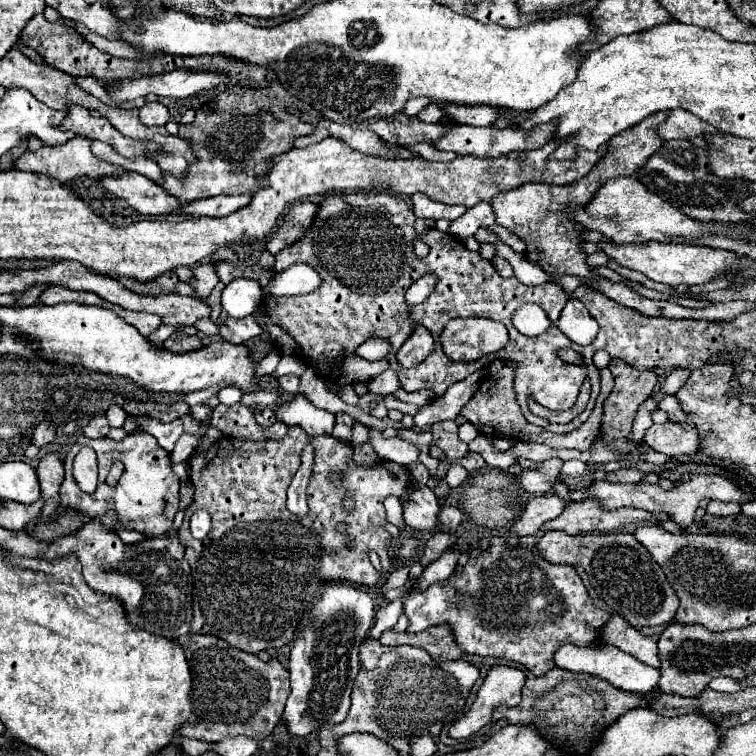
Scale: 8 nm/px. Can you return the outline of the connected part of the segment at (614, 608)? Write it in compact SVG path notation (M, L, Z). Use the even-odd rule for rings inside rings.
M547 531L537 549L541 555L551 563L565 563L565 565L581 565L591 575L595 571L597 595L605 599L611 613L621 615L627 623L635 629L645 625L665 625L673 621L675 611L679 607L679 599L665 579L661 567L653 561L653 557L643 551L633 535L629 533L603 533L603 535L567 535L563 531ZM593 559L597 559L593 569Z

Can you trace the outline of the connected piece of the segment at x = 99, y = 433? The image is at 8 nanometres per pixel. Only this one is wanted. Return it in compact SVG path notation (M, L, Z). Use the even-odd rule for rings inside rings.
M104 414L96 415L83 429L83 434L89 438L96 439L108 435L110 426Z

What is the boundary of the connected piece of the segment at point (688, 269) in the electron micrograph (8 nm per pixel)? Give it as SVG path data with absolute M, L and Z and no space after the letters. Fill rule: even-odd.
M603 239L597 243L599 251L603 251L609 259L617 261L619 265L639 271L645 277L665 283L669 287L677 287L681 283L685 285L705 285L713 281L717 275L721 275L727 267L737 265L737 255L723 249L711 249L711 247L695 247L695 245L669 245L669 243L645 243L645 245L621 245L613 243L609 239Z

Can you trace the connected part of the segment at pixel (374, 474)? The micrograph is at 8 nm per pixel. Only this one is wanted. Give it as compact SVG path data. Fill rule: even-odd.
M291 427L287 429L287 435L279 441L241 441L241 439L233 439L233 437L223 437L219 439L217 443L213 443L213 447L207 451L207 453L193 453L191 459L189 459L189 477L191 477L191 483L195 487L195 497L193 497L193 503L189 505L189 509L185 511L185 521L179 529L179 537L181 537L181 543L185 545L185 559L189 561L191 565L191 571L193 571L193 625L191 625L191 633L201 633L201 635L215 635L223 641L227 641L231 647L235 649L241 649L241 651L247 651L247 653L259 653L259 651L265 651L265 649L279 649L279 647L285 647L287 643L291 643L297 635L297 629L303 621L303 617L307 615L307 605L313 605L319 597L321 597L321 587L323 587L323 581L349 581L349 583L355 583L355 585L375 585L381 577L381 573L385 573L389 567L391 567L391 559L387 557L387 551L389 551L389 541L391 541L391 535L385 531L385 507L383 507L383 501L387 495L397 495L399 499L407 497L407 491L413 483L407 467L403 465L395 465L391 461L381 461L373 467L357 467L353 463L353 449L349 443L341 443L337 441L335 437L331 435L321 435L321 437L305 437L305 431L301 431L299 427ZM311 443L315 447L315 471L311 473L311 479L309 479L309 487L307 487L307 503L309 503L309 509L311 509L311 517L297 517L293 513L287 511L287 487L291 485L291 479L293 475L297 473L299 465L301 465L301 453L305 449L305 445ZM343 471L343 477L341 477L341 483L335 485L329 477L331 473L339 473L341 475ZM345 491L351 491L355 495L355 511L345 511L343 509L343 495ZM199 509L205 509L209 515L211 515L211 521L213 521L213 527L209 531L209 535L205 539L193 539L191 531L189 531L189 519L193 515L193 511L199 511ZM337 523L345 523L347 527L347 535L355 541L355 547L353 549L347 549L345 547L345 537L341 537L341 533L337 531ZM369 551L377 551L379 559L381 559L381 567L383 571L375 571L375 567L371 565L369 561Z

